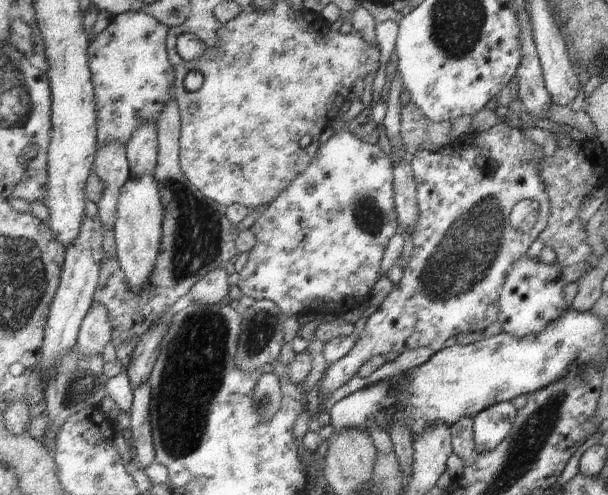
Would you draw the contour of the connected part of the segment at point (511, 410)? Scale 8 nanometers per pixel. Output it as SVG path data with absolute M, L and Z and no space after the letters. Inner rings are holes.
M511 401L494 404L472 418L472 436L478 453L495 448L511 430L516 408Z

